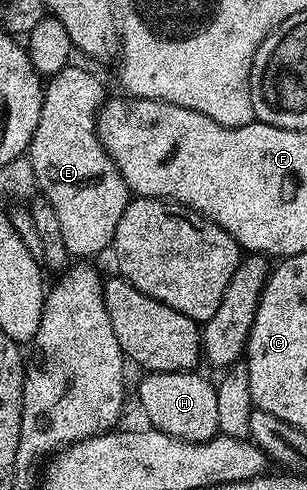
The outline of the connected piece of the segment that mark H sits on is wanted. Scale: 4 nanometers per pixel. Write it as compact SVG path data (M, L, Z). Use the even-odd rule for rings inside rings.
M198 371L146 373L139 384L139 404L147 415L146 423L158 432L194 444L220 435L215 384L199 375Z

